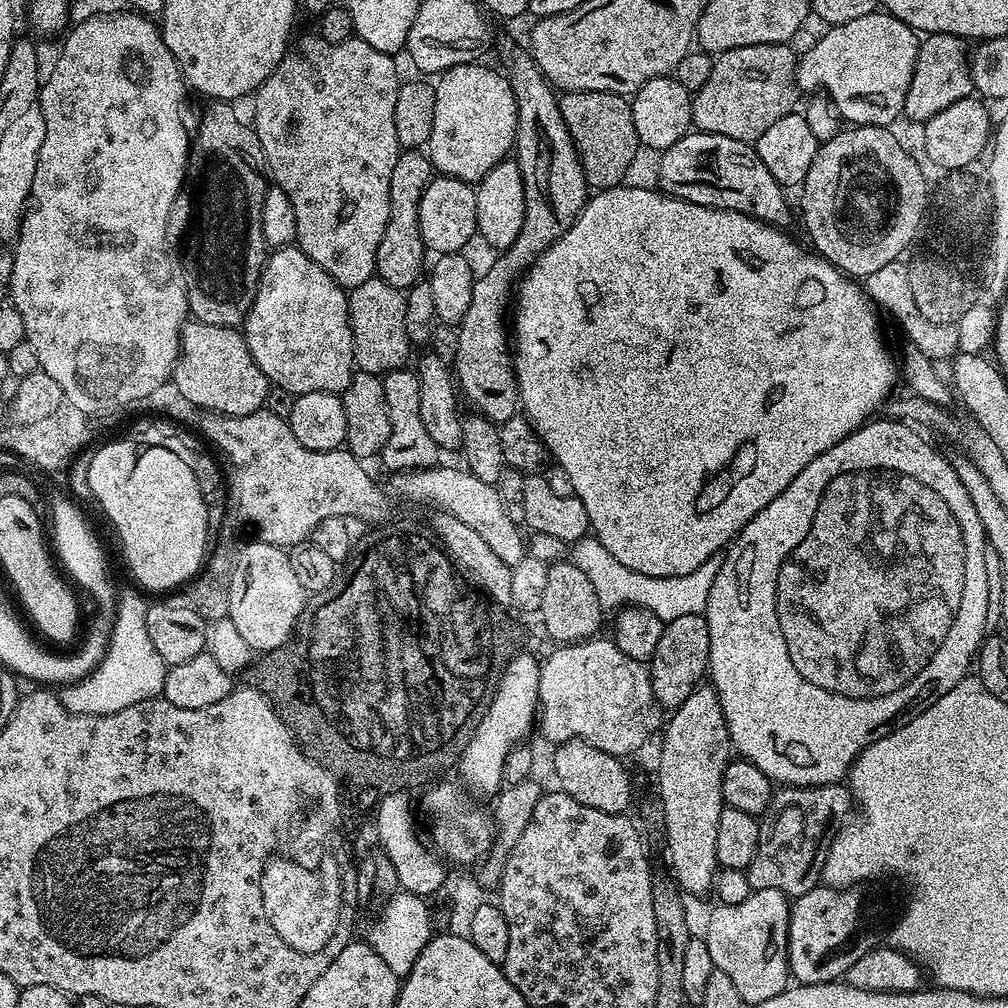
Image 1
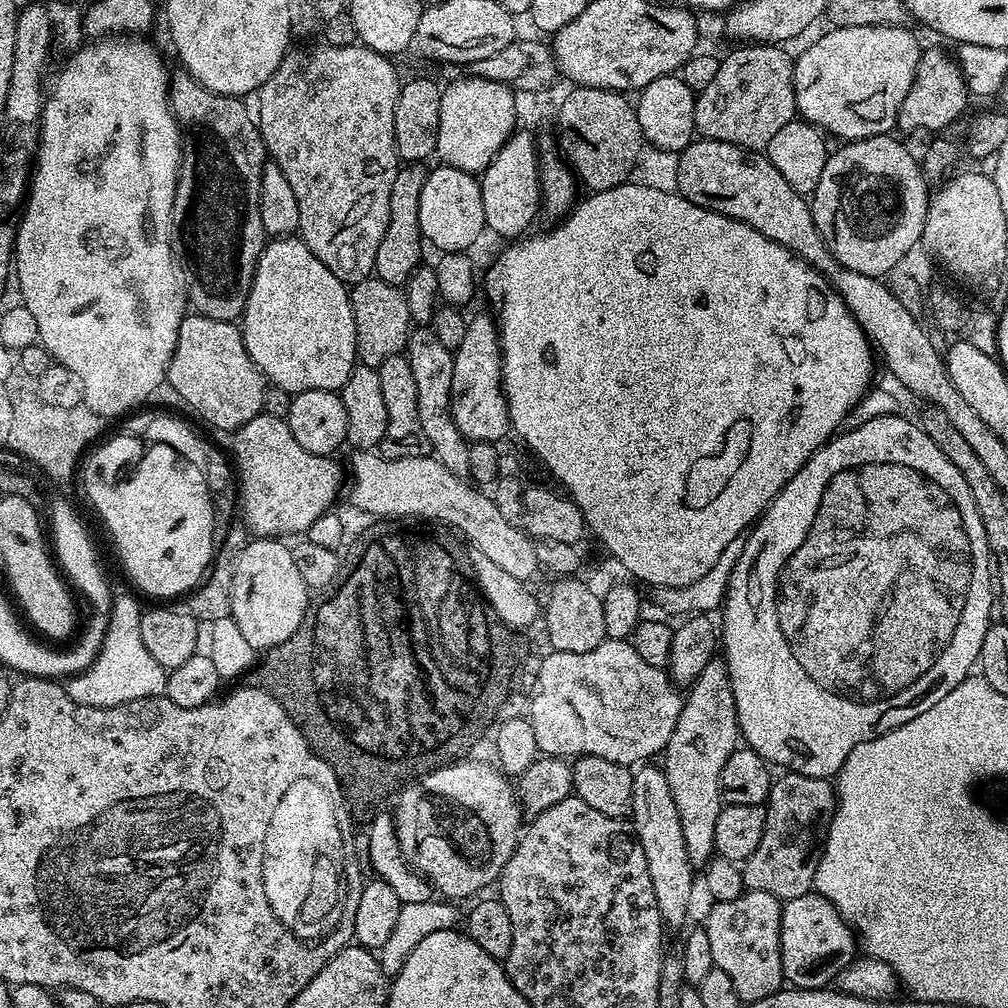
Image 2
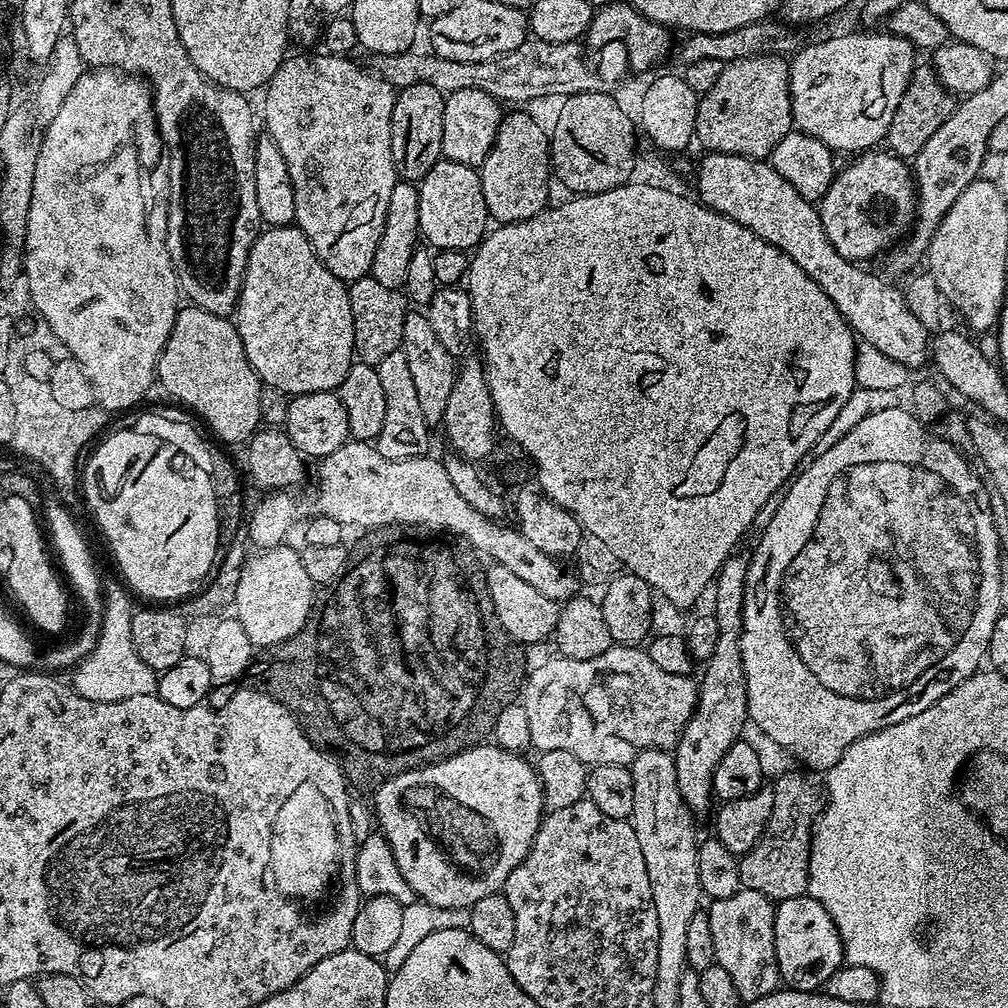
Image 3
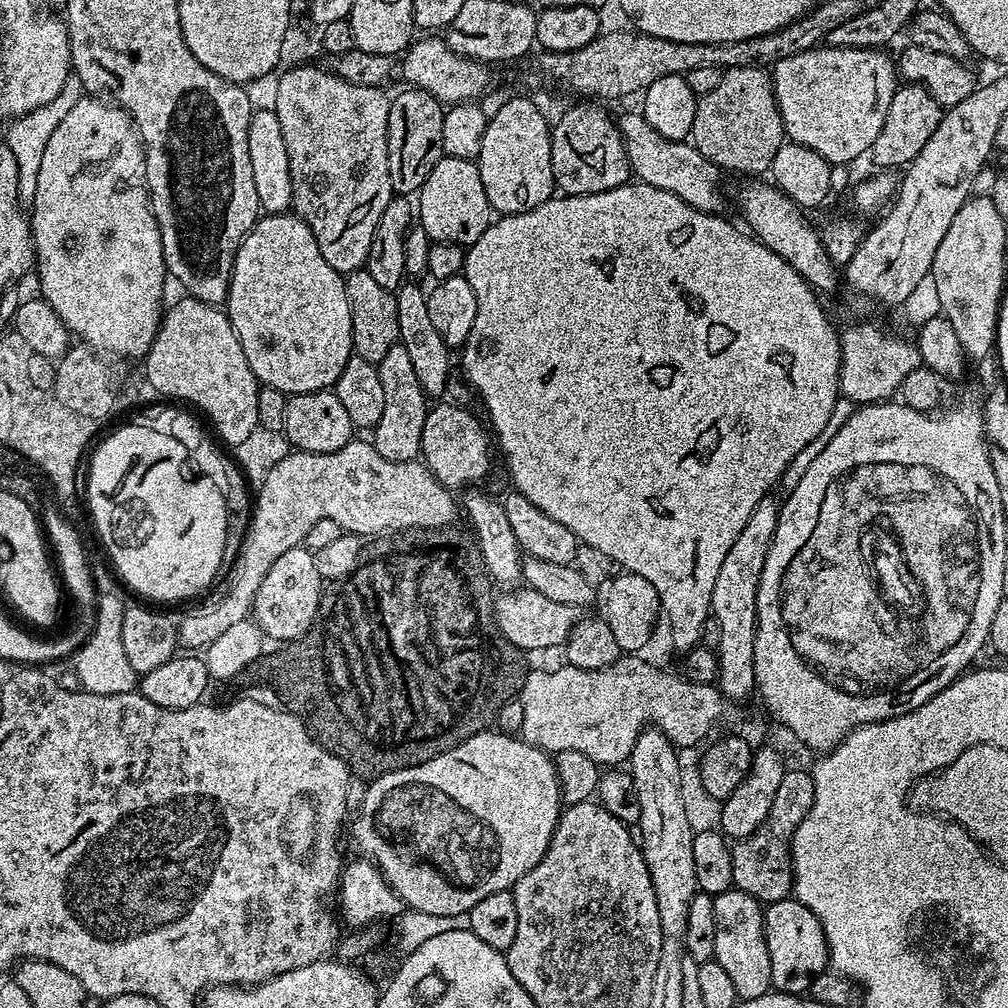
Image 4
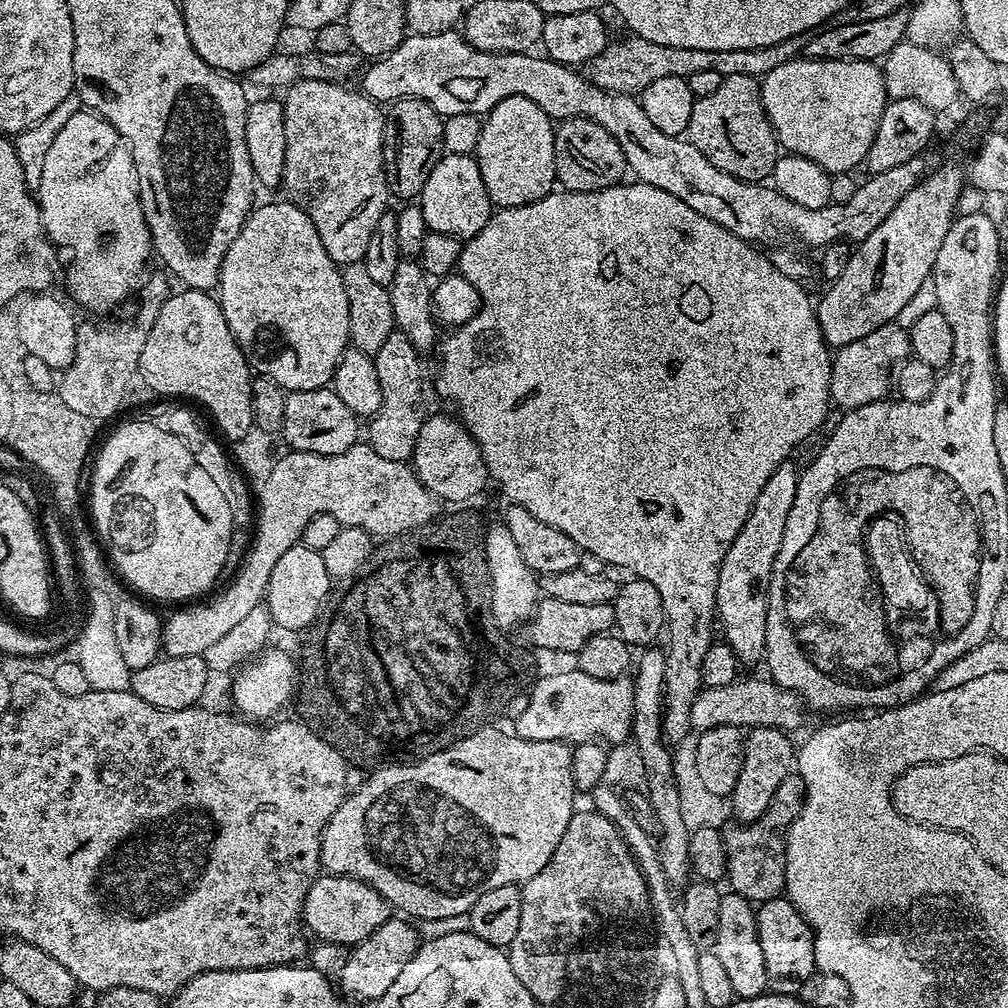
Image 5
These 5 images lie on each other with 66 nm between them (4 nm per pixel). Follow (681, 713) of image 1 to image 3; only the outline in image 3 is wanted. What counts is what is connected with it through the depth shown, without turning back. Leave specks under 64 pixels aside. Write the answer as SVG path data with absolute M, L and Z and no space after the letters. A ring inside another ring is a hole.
M733 554L720 567L714 581L716 609L714 615L718 624L718 642L715 643L713 656L703 665L704 677L699 677L700 693L696 699L696 709L686 722L680 741L674 749L678 790L693 813L704 812L714 804L712 779L722 754L730 750L735 740L741 739L744 724L749 723L748 699L744 685L744 671L740 661L740 615L744 609L744 579L748 573L747 555Z

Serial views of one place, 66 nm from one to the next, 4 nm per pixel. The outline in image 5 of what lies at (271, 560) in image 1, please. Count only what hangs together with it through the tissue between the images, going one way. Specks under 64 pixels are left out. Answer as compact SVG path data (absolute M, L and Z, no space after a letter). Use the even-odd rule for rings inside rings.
M302 542L286 550L286 554L278 558L278 566L274 566L268 583L266 607L273 625L307 629L321 615L332 587L332 578L326 574L326 562L322 562L319 552L310 550Z

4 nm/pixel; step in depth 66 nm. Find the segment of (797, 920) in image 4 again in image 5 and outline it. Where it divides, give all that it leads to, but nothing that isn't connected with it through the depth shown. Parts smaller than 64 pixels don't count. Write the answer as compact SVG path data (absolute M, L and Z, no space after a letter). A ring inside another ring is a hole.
M787 898L763 901L756 908L758 942L762 942L762 959L766 961L768 992L778 996L796 996L800 984L817 972L812 927L798 914Z

